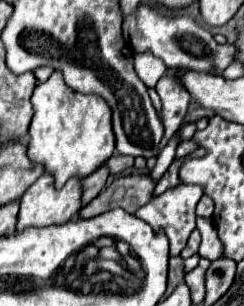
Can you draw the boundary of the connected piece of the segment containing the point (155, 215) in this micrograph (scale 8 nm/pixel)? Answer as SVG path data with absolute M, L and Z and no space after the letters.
M182 183L164 191L160 197L150 199L150 203L140 207L134 215L146 221L154 233L164 231L170 241L170 257L176 257L184 249L190 233L196 229L194 209L202 195L204 187Z

